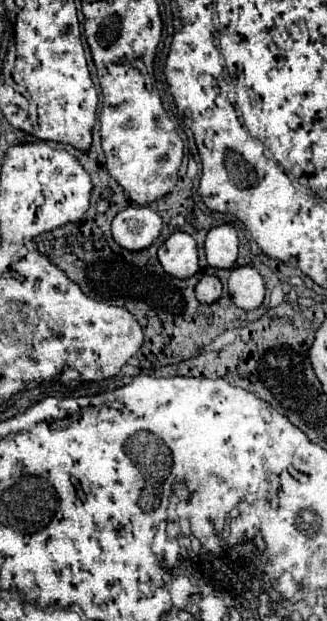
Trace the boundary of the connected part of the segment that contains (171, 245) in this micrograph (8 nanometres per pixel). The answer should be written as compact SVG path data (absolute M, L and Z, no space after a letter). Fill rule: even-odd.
M173 233L161 247L159 247L159 261L163 269L177 279L193 277L199 269L197 265L197 243L187 233Z

